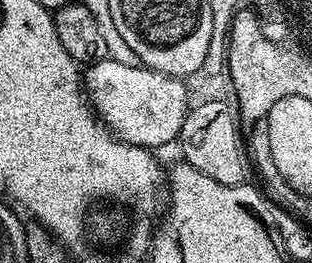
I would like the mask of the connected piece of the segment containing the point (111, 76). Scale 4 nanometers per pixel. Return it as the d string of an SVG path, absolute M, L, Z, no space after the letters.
M103 58L91 64L83 72L82 82L85 92L90 96L90 102L100 120L113 135L122 143L133 143L136 147L157 149L167 143L175 144L180 137L184 119L189 113L187 89L183 78L167 75L161 71L152 71L141 65L138 68L120 65L110 58Z

